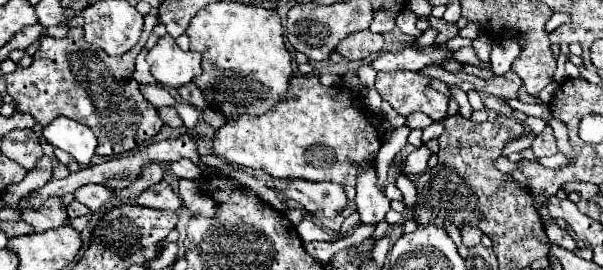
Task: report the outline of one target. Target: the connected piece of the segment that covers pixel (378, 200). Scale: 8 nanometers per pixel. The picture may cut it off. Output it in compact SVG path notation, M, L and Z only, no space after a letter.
M376 166L360 168L356 178L356 210L360 214L360 222L364 224L378 224L386 212L390 210L390 200L384 192L376 186Z

